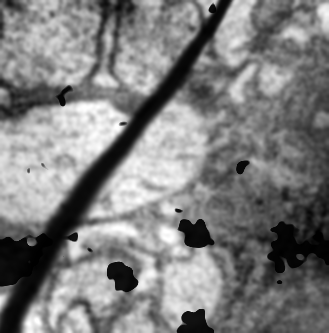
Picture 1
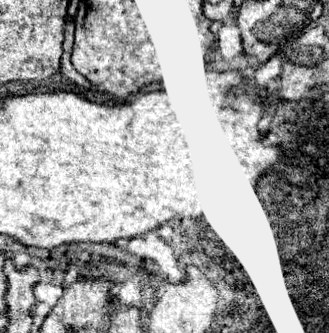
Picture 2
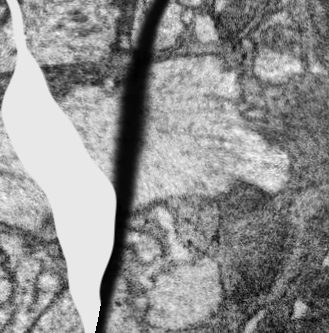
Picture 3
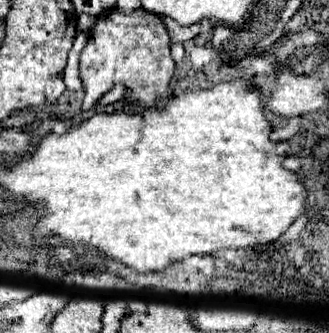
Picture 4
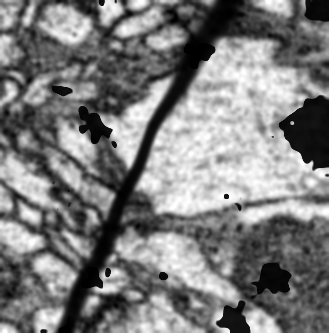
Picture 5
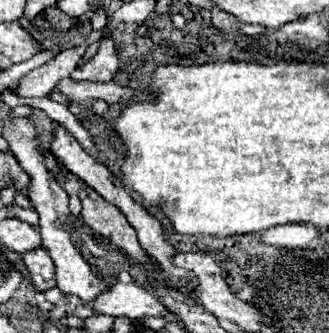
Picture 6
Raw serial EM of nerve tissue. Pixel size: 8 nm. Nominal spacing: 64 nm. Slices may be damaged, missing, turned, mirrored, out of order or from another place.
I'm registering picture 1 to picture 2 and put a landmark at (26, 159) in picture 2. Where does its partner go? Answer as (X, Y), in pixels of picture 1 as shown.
(72, 175)

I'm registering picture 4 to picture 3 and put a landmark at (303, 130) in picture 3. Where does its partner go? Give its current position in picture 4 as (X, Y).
(306, 163)

